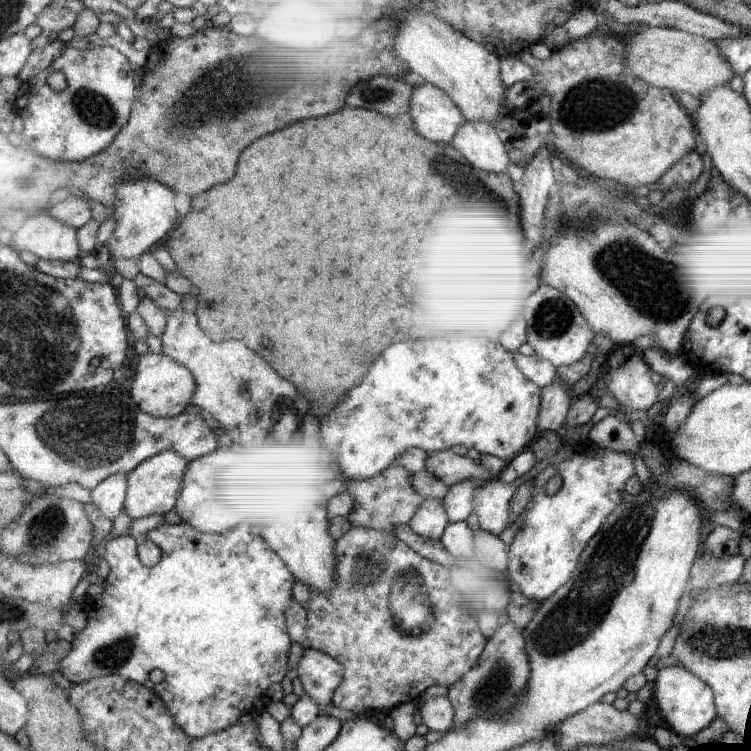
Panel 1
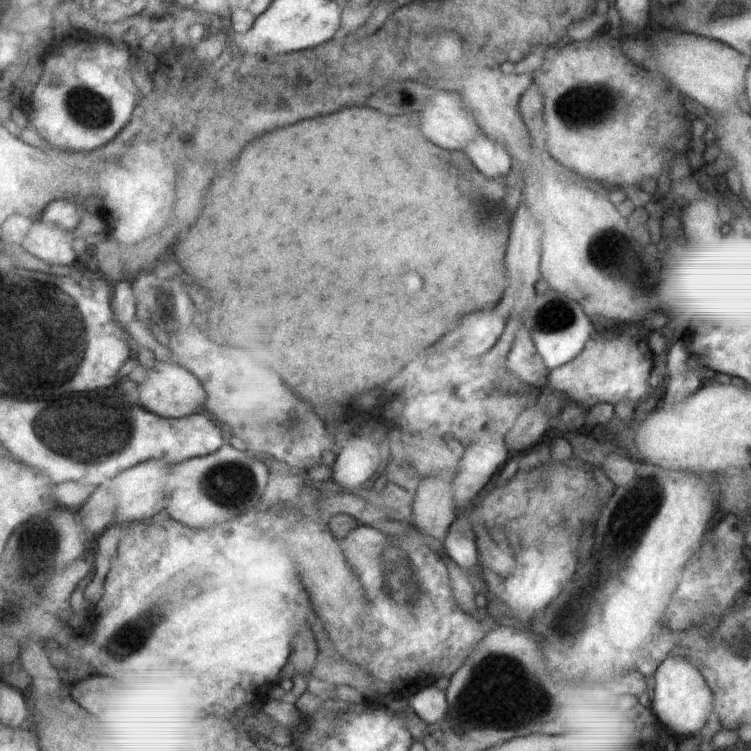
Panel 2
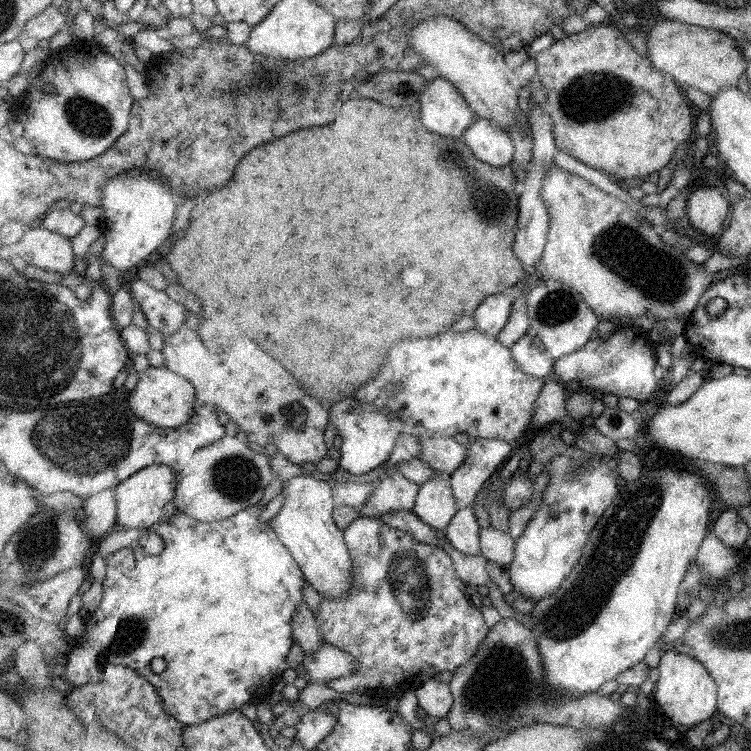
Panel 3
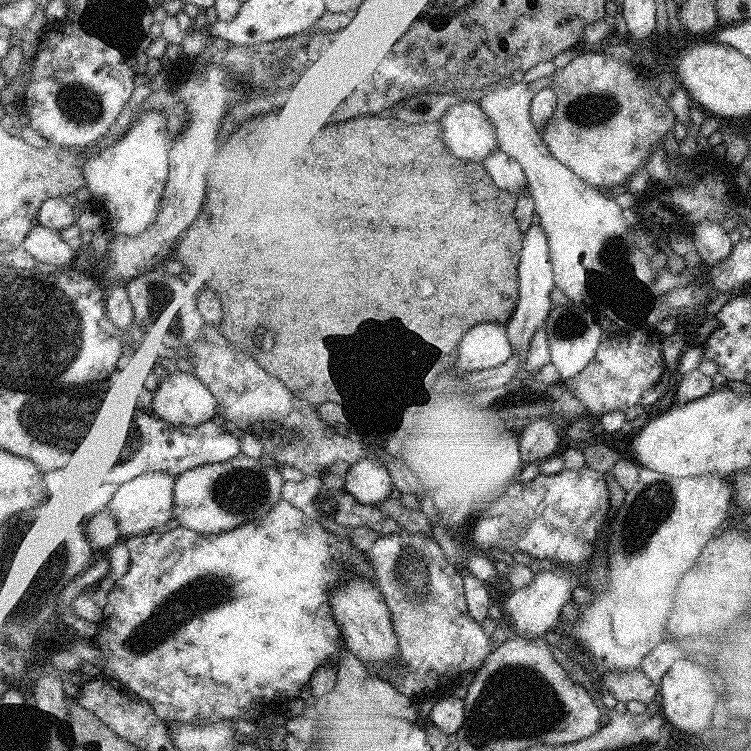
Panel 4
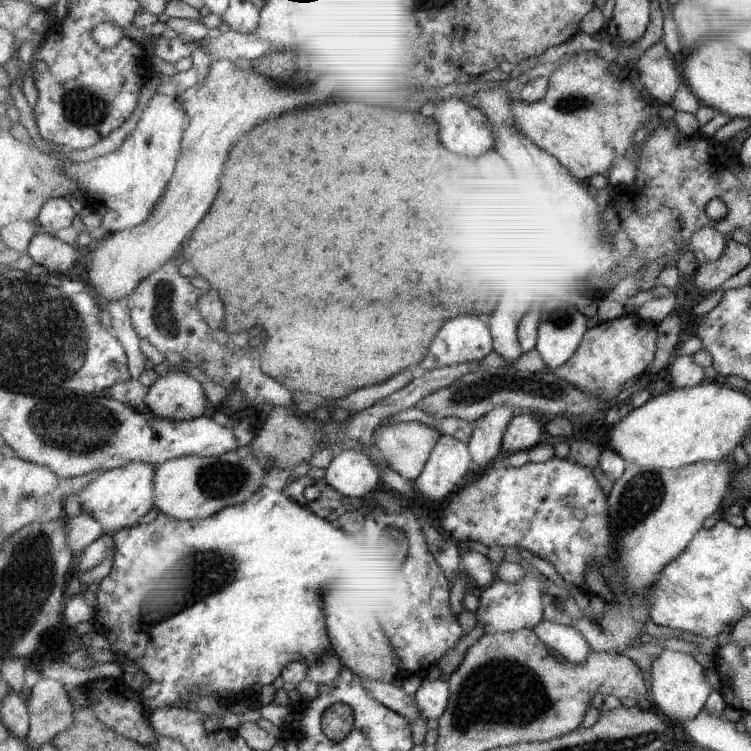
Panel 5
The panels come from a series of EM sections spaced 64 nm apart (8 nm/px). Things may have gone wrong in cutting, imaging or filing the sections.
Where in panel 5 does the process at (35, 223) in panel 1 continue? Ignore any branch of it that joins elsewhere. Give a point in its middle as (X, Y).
(46, 250)

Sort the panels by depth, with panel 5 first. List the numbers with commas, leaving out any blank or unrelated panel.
5, 4, 2, 3, 1

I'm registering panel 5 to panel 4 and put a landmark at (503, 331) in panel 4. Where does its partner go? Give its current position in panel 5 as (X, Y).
(487, 321)

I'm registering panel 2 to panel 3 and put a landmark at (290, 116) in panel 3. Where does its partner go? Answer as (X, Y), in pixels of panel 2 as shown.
(293, 107)

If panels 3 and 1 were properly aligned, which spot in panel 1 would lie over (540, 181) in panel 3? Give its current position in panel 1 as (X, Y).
(537, 190)

